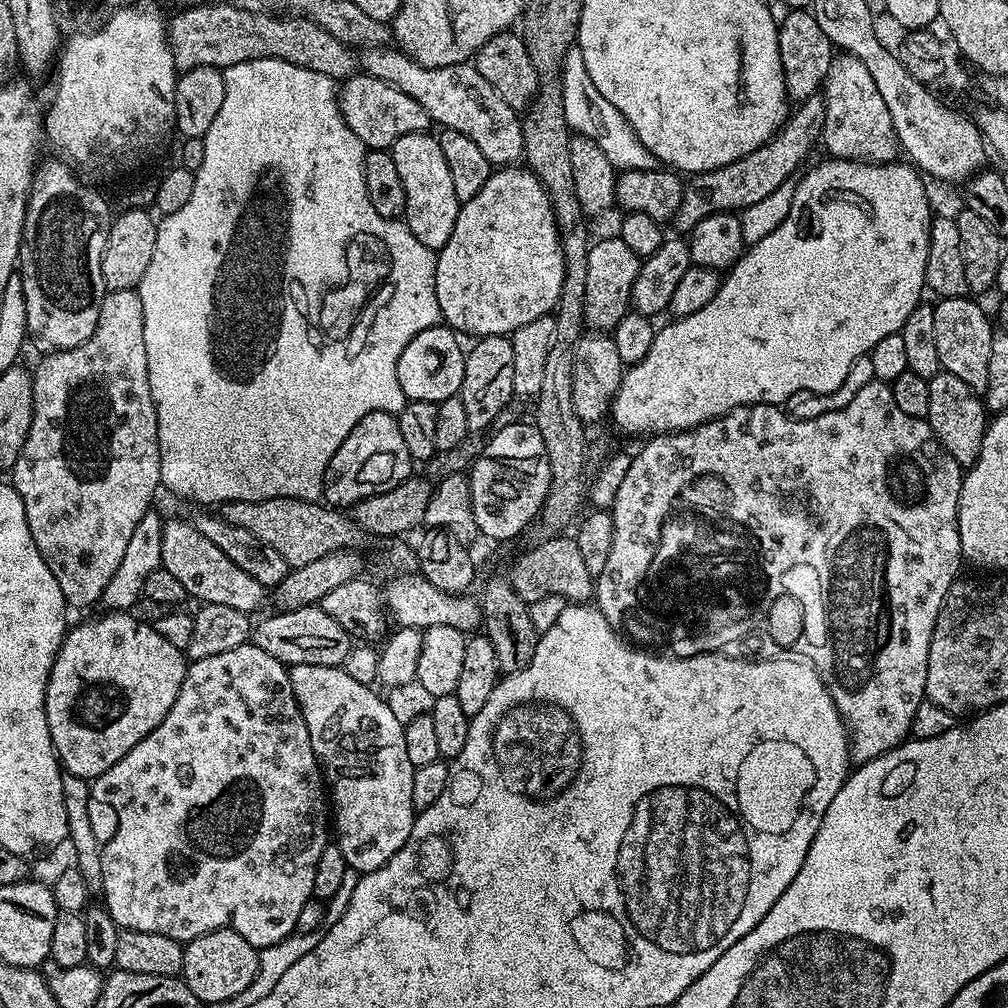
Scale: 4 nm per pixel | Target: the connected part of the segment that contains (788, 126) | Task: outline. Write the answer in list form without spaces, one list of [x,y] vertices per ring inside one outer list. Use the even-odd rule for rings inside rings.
[[[814,95],[797,108],[800,109],[797,112],[795,109],[784,121],[783,128],[772,139],[758,146],[758,150],[721,168],[697,172],[685,183],[684,197],[674,217],[674,225],[680,231],[677,233],[691,233],[692,228],[698,226],[702,218],[710,218],[710,214],[743,212],[745,208],[754,206],[754,202],[767,198],[772,191],[778,190],[778,186],[782,186],[782,182],[793,179],[801,171],[800,163],[811,154],[815,144],[817,147],[824,131],[824,97]]]

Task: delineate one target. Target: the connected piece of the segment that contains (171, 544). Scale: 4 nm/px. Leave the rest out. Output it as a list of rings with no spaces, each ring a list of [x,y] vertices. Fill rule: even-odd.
[[[167,519],[162,532],[162,564],[178,582],[182,583],[189,597],[202,604],[226,605],[247,614],[254,613],[264,602],[268,592],[256,578],[239,569],[226,554],[206,538],[191,521]]]

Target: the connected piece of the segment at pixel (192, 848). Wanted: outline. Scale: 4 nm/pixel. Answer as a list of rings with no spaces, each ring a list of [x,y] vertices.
[[[247,642],[237,649],[189,663],[182,690],[170,706],[170,714],[134,750],[130,750],[106,774],[91,781],[93,801],[105,800],[116,811],[116,829],[112,837],[103,841],[100,849],[102,858],[102,900],[103,907],[114,918],[117,928],[123,930],[146,930],[146,934],[166,934],[187,942],[219,928],[230,928],[242,934],[250,946],[257,950],[276,946],[287,936],[296,932],[298,913],[308,900],[313,899],[314,870],[322,850],[330,843],[330,804],[326,799],[326,781],[310,746],[310,734],[300,713],[294,690],[290,686],[289,669],[278,658],[274,658],[258,645]]]

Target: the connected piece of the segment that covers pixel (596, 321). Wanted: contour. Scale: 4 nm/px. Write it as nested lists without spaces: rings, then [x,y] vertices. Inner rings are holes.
[[[612,234],[605,240],[600,240],[591,245],[586,258],[586,298],[584,299],[584,322],[592,330],[612,330],[615,329],[618,321],[630,310],[632,302],[632,291],[634,290],[634,278],[638,278],[638,270],[642,263],[641,257],[626,246],[626,242],[620,240],[619,235]]]

